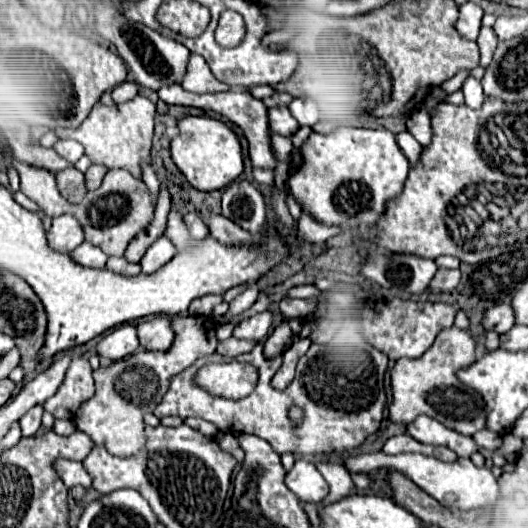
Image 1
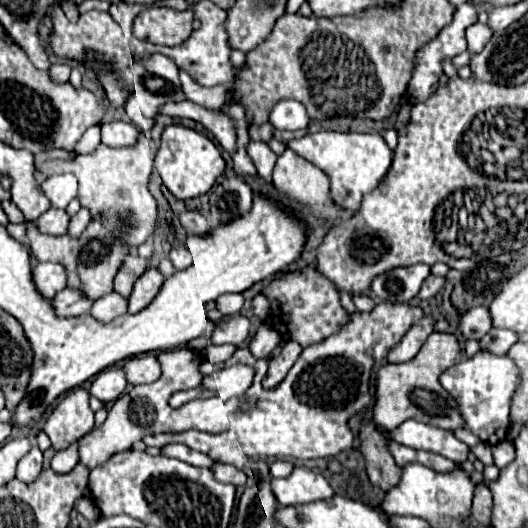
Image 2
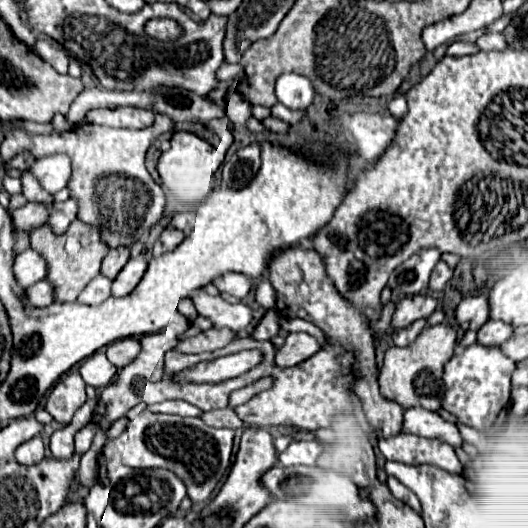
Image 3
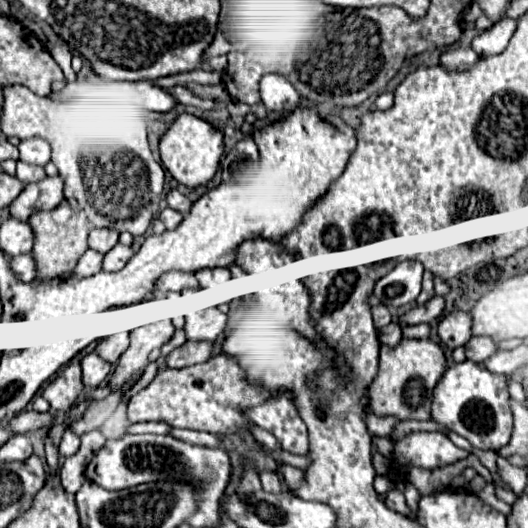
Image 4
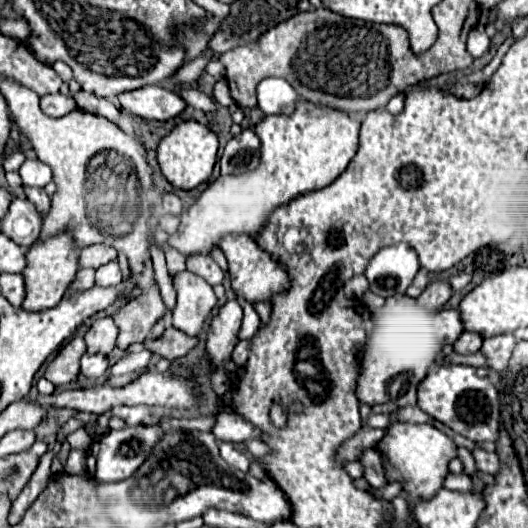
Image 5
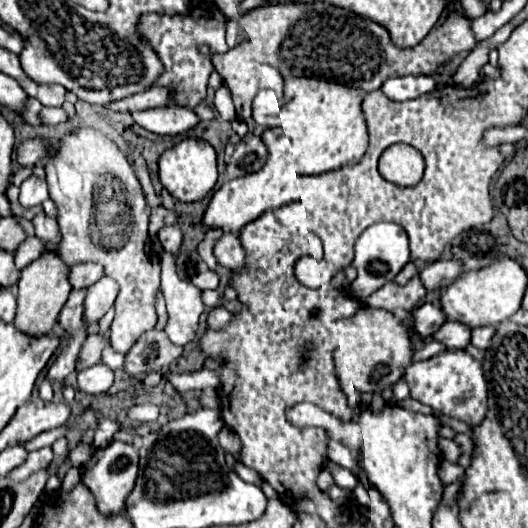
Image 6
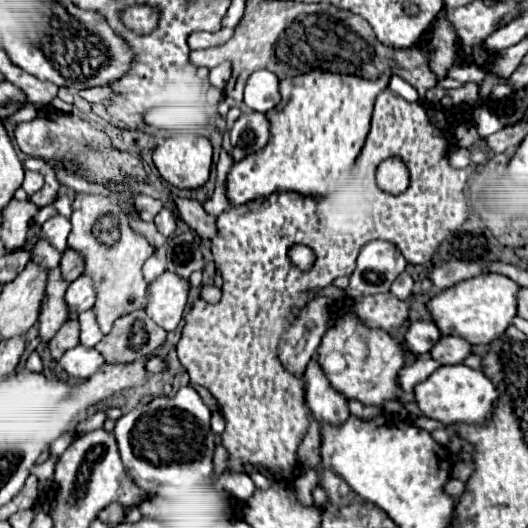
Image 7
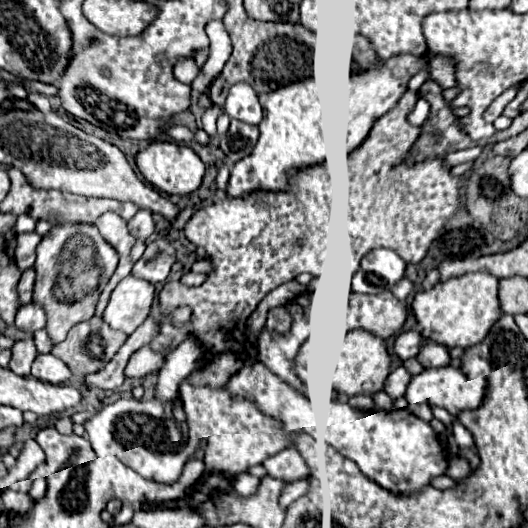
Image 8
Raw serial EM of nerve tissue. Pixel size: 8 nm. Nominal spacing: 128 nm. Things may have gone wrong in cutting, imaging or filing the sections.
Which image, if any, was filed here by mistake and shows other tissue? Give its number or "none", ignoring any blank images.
none

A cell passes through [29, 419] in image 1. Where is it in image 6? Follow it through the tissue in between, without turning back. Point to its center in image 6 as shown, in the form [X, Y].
[13, 456]

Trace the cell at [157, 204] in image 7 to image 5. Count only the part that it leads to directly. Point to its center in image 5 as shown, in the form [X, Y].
[172, 203]

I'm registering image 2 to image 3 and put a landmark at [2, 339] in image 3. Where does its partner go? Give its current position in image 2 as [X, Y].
[9, 358]

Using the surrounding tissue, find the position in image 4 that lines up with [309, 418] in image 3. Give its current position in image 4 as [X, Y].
[304, 447]

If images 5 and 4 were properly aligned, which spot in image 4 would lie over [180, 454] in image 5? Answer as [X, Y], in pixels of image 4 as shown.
[177, 463]

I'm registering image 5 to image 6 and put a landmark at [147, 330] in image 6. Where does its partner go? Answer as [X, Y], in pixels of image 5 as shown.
[144, 318]

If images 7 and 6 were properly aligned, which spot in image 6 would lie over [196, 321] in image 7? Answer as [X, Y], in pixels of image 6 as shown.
[198, 331]

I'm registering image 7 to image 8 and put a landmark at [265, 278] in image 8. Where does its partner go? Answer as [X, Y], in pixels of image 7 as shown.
[286, 276]

